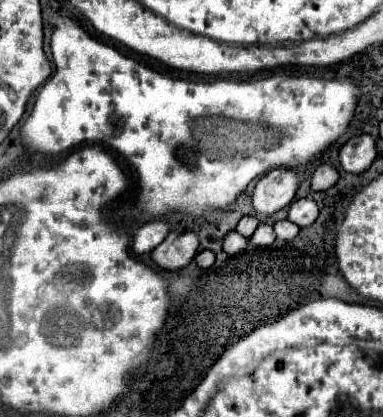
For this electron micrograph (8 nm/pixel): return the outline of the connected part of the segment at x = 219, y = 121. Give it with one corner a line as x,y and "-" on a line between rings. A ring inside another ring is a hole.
60,19
56,23
50,47
52,47
52,59
54,59
56,69
54,69
54,75
42,85
42,89
40,89
40,93
36,97
34,109
32,109
30,117
26,119
26,123
22,125
22,141
28,145
28,149
40,151
40,153
60,153
64,149
70,149
72,145
82,143
82,141
102,141
102,143
110,145
112,149
122,153
136,167
136,171
140,175
138,203
142,205
144,211
148,211
152,215
164,215
166,211
186,211
186,213
202,215
204,211
226,207
226,205
234,203
238,193
244,191
246,185
254,177
264,175
266,171
270,171
274,167
290,167
290,169
294,169
298,165
304,165
312,155
324,151
330,143
334,143
346,131
346,127
348,127
348,123
352,119
358,95
360,95
360,91
356,89
356,85
352,85
350,79
330,79
330,81
324,81
324,79
312,79
312,77
286,77
286,75
270,75
270,77
262,77
262,79
256,79
256,81
217,78
213,82
193,82
184,81
184,79
170,79
170,77
164,77
164,75
160,75
160,73
140,65
138,61
134,61
130,57
124,57
114,47
98,43
96,39
90,39
90,35
80,25
76,25
70,19
-
180,149
186,149
188,153
196,155
196,167
194,169
188,169
188,165
178,161
178,151

